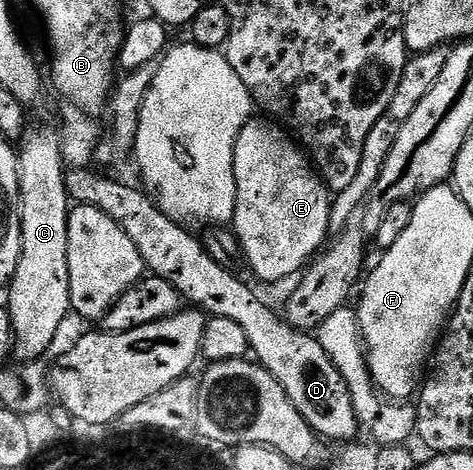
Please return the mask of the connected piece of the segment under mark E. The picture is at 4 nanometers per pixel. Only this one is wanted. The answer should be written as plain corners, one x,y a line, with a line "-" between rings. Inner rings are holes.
262,120
247,121
235,140
237,199
233,232
239,238
245,265
247,261
248,267
263,281
283,281
295,272
298,274
324,248
328,240
327,233
331,229
333,197
304,150
297,144
296,138
274,120

